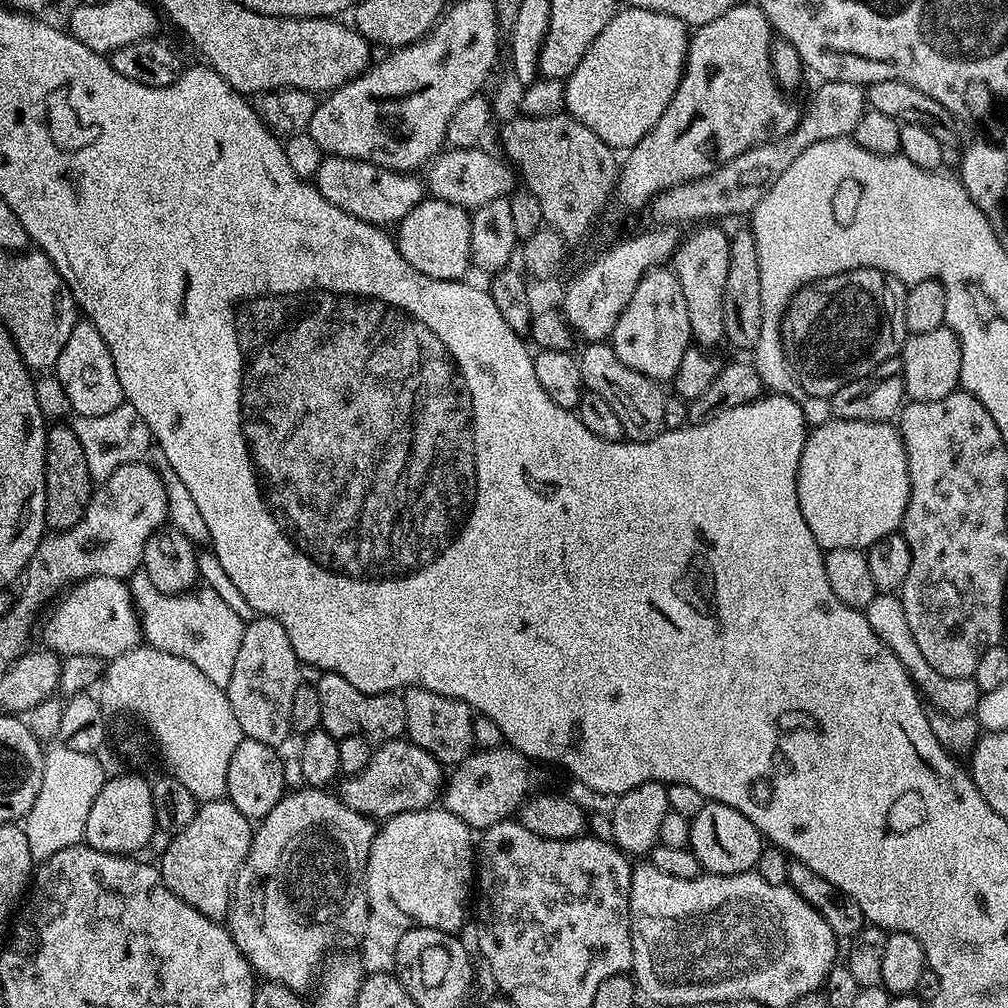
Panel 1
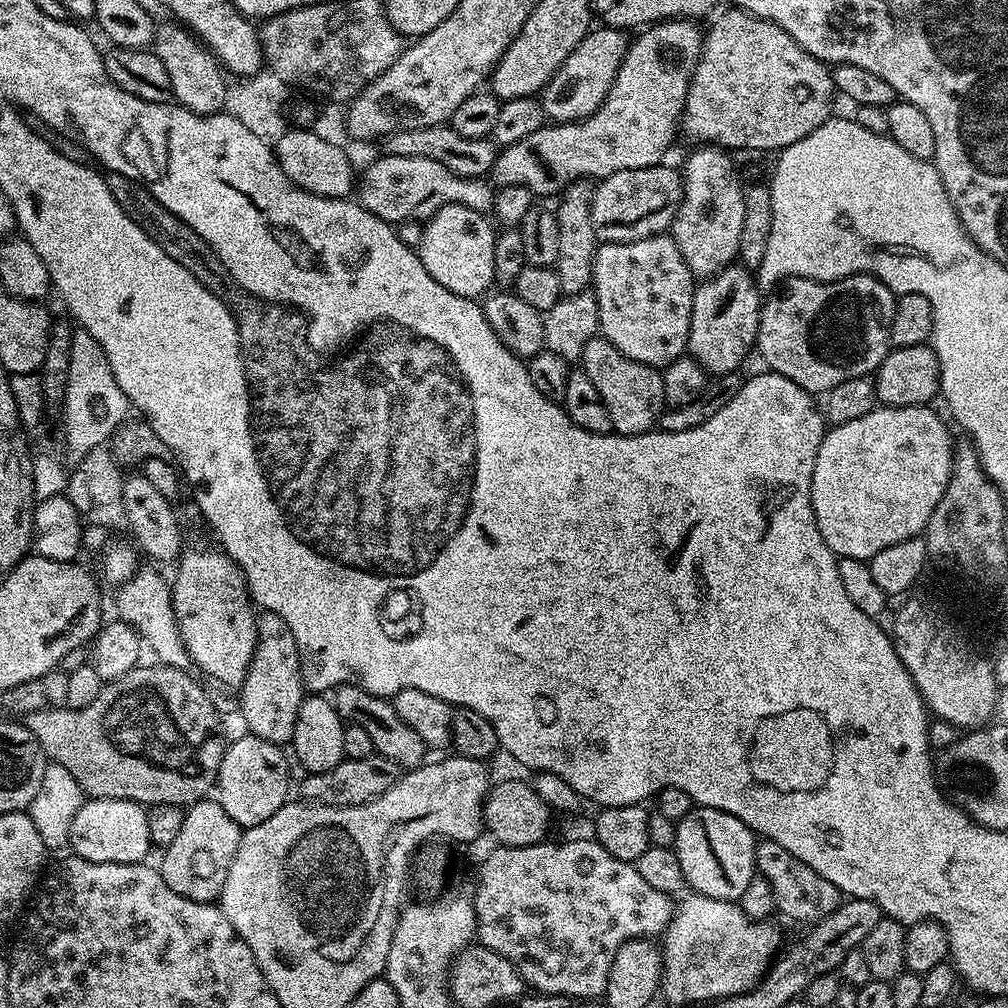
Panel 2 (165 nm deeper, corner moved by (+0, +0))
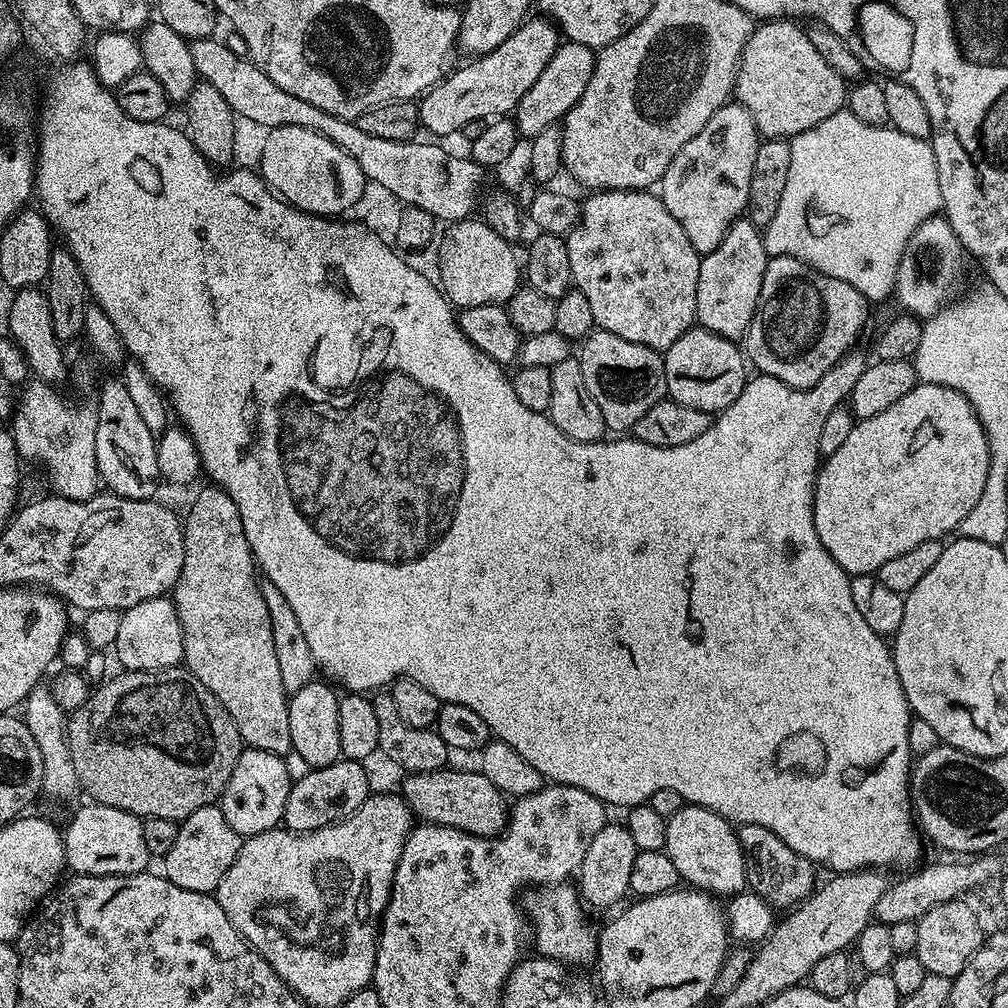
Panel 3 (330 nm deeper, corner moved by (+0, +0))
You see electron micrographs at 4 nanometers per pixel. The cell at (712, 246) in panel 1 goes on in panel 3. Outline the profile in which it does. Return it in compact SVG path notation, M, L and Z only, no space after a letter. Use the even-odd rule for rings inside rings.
M739 102L723 104L720 109L674 154L674 162L658 185L658 195L666 210L678 218L678 226L686 230L690 246L698 253L718 250L718 242L726 238L726 230L745 215L750 198L750 174L754 174L754 158L762 143L756 120Z

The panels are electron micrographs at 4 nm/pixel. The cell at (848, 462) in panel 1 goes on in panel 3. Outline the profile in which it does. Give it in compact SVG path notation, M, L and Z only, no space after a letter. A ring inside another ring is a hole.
M917 383L916 388L910 390L910 394L898 398L898 402L894 402L894 406L886 406L886 410L882 410L882 414L874 414L874 418L857 420L854 430L850 430L849 436L846 437L846 442L842 442L842 446L838 446L838 450L834 450L834 454L830 454L821 463L816 474L816 491L812 493L814 526L818 530L818 538L822 542L822 546L826 546L830 558L834 558L834 562L838 562L838 566L842 566L842 570L846 570L849 576L870 576L879 573L880 567L884 563L890 562L890 558L898 558L898 554L906 554L906 550L914 550L914 546L918 546L918 542L940 540L955 533L960 527L962 518L966 518L966 514L970 514L974 502L978 502L989 470L990 446L984 433L984 427L980 424L975 410L972 409L972 403L961 392L953 388Z

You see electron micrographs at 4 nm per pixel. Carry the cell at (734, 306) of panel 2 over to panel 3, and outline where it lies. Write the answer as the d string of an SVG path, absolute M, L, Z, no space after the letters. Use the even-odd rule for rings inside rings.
M747 218L734 221L730 230L726 230L726 238L718 242L718 250L703 253L698 274L696 324L727 340L743 341L756 313L769 259L761 229Z

